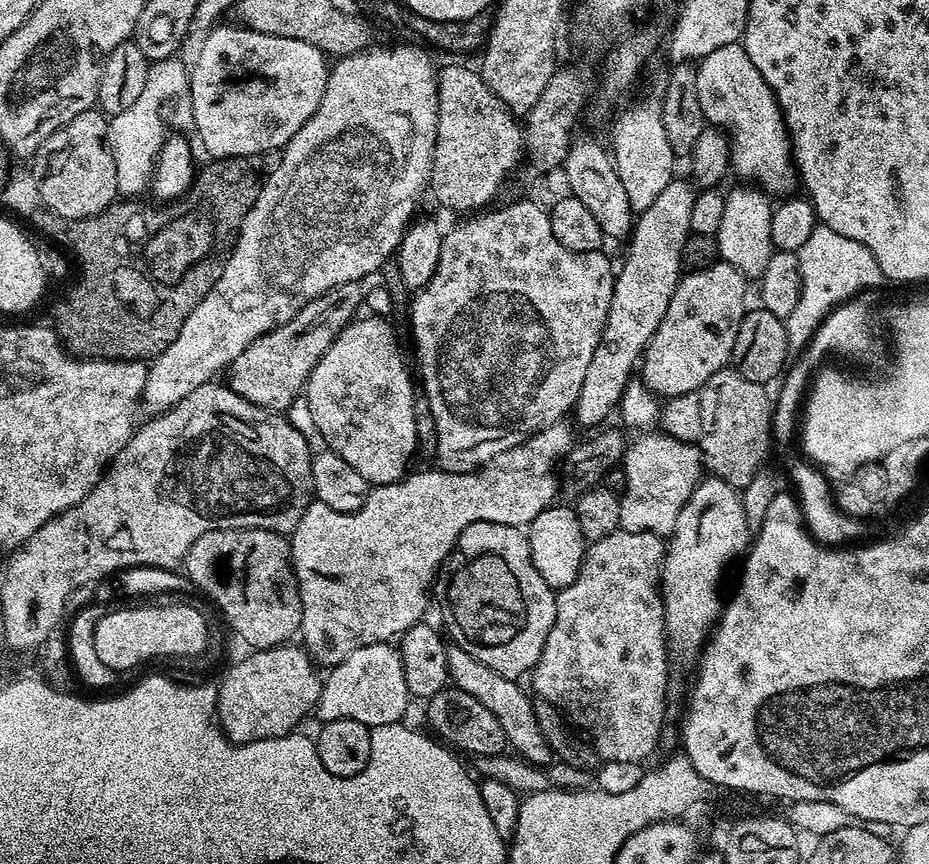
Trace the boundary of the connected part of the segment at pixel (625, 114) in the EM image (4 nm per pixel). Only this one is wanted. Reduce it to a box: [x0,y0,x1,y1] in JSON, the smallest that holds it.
[610,101,678,214]

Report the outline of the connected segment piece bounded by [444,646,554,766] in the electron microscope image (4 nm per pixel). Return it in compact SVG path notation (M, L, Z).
M455 646L445 647L444 661L448 667L451 687L466 690L466 694L470 694L470 698L478 698L478 702L482 702L482 706L486 706L486 710L490 710L490 714L494 714L494 718L498 718L511 751L515 755L519 756L521 760L537 766L548 766L548 763L553 762L554 755L550 745L547 744L545 735L542 734L538 719L535 717L533 701L527 691L524 693L519 688L516 680L498 674L498 670L490 670L490 666L486 666L486 662L478 662L478 658L466 654L466 650Z

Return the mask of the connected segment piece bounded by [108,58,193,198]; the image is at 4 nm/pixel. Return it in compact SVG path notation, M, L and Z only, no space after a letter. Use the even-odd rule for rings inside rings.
M169 58L166 60L157 60L149 63L148 66L148 77L146 78L146 87L143 88L141 96L134 102L134 106L129 106L127 110L122 110L122 114L111 117L108 121L108 147L112 150L112 157L114 158L114 174L116 175L116 191L121 197L124 198L136 198L141 194L139 192L147 193L150 188L152 170L156 167L156 157L160 155L161 148L164 147L166 141L173 134L184 134L193 127L192 122L192 82L190 79L190 68L186 63L183 64L180 58Z

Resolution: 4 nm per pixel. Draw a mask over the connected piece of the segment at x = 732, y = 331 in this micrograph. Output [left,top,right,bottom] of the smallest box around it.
[638,262,746,398]

